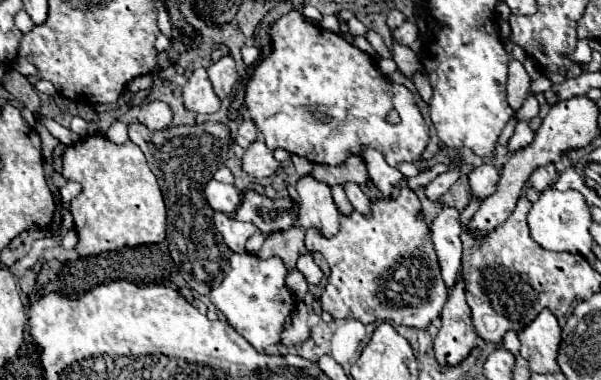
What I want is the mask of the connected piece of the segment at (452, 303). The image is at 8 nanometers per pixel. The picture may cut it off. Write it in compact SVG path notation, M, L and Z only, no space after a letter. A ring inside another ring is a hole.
M459 278L449 290L447 304L441 310L441 330L435 338L435 356L439 364L459 364L475 346L477 334L471 322L471 308L465 300L465 282Z

